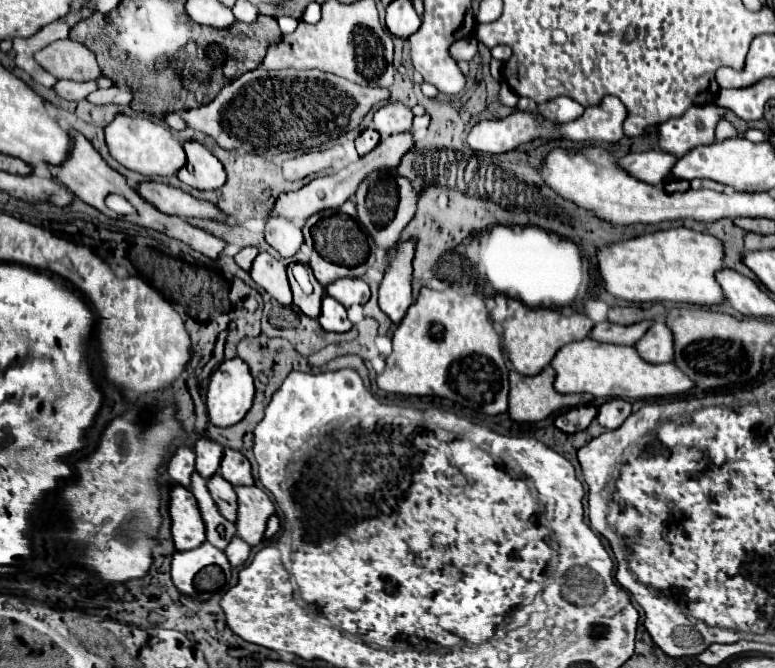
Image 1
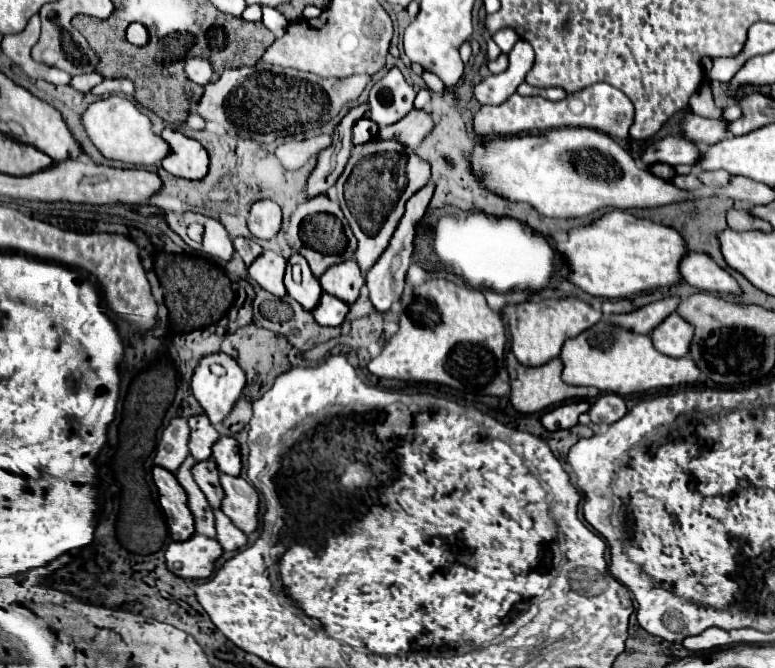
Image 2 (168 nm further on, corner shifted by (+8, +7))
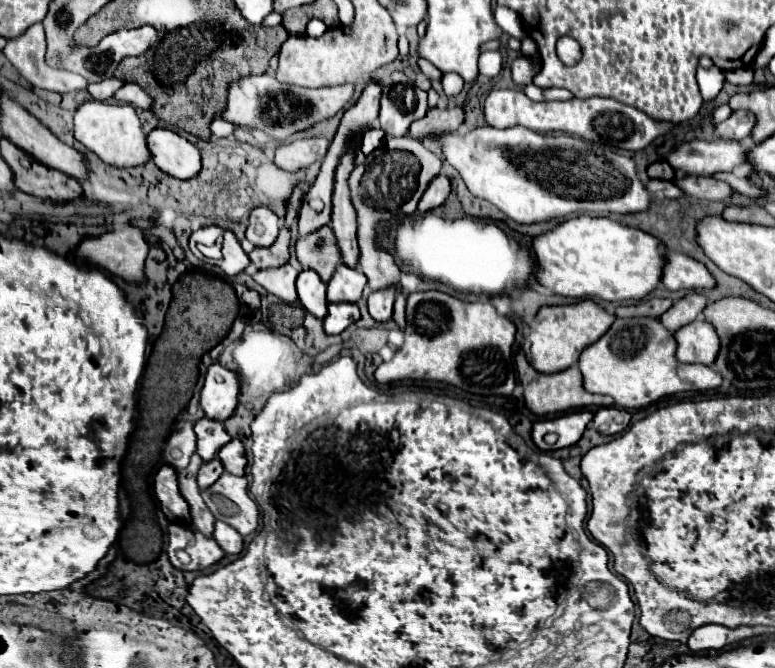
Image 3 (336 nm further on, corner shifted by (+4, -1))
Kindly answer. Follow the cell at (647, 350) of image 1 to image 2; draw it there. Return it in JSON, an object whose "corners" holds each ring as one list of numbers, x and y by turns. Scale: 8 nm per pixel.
{"corners":[[669,314,649,336,657,352,681,358,687,354,687,344,691,342,691,326,681,316]]}

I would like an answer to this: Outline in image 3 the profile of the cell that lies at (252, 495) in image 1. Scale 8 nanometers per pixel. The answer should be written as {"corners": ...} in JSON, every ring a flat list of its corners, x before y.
{"corners":[[223,472,213,486,201,490,201,496,217,520,227,522,241,536,255,532,259,508,247,494,245,476,233,476,229,472]]}

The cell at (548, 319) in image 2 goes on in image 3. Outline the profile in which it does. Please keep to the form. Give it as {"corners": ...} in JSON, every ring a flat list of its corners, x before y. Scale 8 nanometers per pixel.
{"corners":[[581,300,569,306,543,306,535,320,529,324,529,334,525,336,523,350,527,352,527,360,539,372,553,374,561,372,579,362,581,352,597,342,615,322,613,314,607,314,593,300]]}

